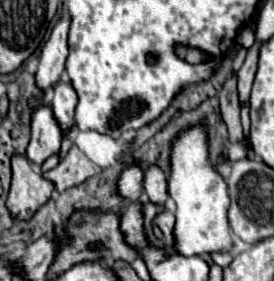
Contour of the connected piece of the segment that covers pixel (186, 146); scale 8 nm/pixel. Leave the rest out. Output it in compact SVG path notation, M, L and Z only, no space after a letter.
M194 125L182 131L172 145L170 159L172 159L172 171L168 181L168 193L176 203L172 251L176 251L182 257L230 251L234 243L230 237L230 225L226 217L230 205L228 187L222 175L208 161L208 143L206 143L204 127Z

